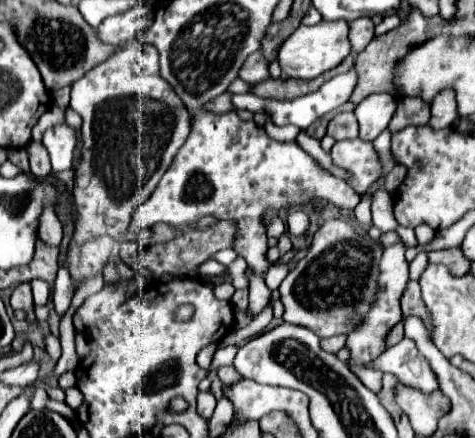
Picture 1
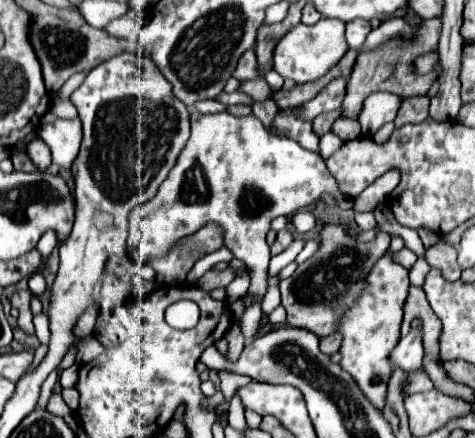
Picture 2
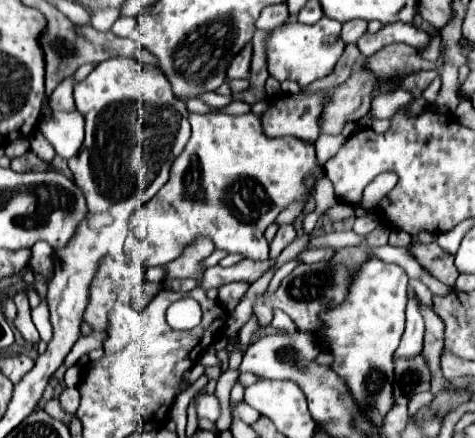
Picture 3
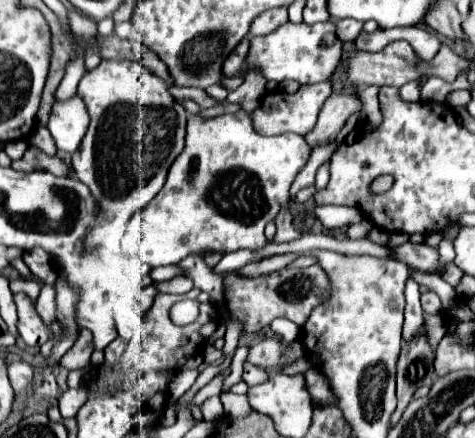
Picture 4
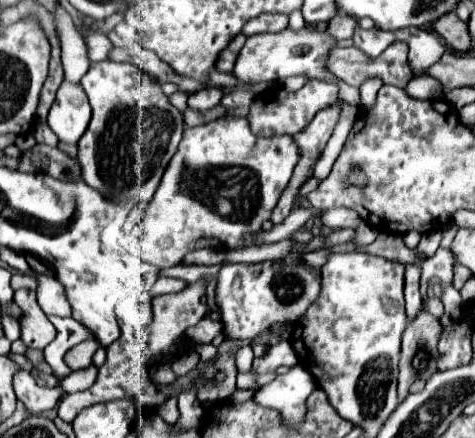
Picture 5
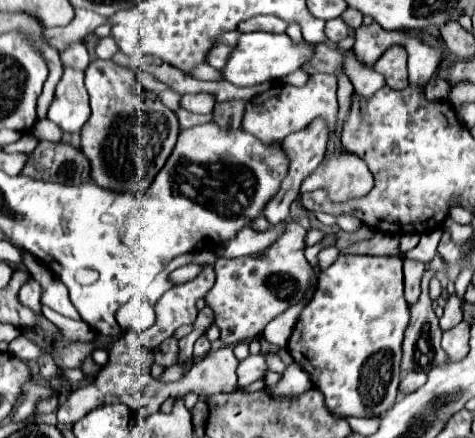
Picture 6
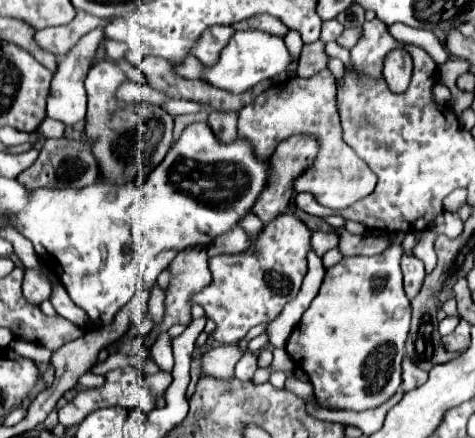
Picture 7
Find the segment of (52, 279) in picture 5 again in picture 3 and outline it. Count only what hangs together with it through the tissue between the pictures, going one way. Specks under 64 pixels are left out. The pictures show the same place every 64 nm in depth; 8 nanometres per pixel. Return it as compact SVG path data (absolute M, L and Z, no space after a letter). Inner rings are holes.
M42 300L40 306L32 310L32 320L34 320L34 324L36 324L38 332L40 332L40 338L44 342L50 342L50 338L52 338L52 324L50 324L50 310L48 310L46 300Z

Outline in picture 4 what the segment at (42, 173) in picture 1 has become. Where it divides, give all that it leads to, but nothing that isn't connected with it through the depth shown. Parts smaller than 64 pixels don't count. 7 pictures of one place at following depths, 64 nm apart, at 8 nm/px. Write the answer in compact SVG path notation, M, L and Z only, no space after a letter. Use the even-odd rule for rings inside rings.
M38 126L38 128L34 130L34 134L30 136L30 144L34 144L36 148L40 148L40 150L48 152L50 156L52 156L52 154L56 154L54 138L52 138L52 134L48 132L48 128L46 128L46 126Z

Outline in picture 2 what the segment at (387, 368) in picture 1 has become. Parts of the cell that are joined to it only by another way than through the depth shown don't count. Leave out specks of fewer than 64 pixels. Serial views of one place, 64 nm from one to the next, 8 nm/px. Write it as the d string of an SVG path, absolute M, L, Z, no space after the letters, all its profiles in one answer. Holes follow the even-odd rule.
M412 328L404 338L400 338L398 346L392 350L390 362L398 368L410 370L422 366L422 328Z

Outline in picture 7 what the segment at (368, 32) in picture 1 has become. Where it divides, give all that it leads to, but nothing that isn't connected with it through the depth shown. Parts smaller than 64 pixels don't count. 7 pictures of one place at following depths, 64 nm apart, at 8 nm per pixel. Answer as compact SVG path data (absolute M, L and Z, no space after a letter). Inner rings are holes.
M326 20L322 22L322 32L320 32L320 40L322 42L330 42L330 40L336 40L340 34L342 34L344 26L338 24L336 20Z

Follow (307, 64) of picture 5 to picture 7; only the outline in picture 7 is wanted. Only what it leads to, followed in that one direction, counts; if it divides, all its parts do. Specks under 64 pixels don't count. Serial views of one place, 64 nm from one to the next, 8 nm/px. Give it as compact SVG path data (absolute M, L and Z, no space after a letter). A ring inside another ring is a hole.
M256 30L236 32L232 40L224 46L224 50L220 52L218 62L214 66L204 66L200 80L214 84L214 86L224 86L226 92L240 94L252 88L254 84L258 84L260 80L274 78L286 72L290 60L292 60L290 52L280 36L268 36L266 32L256 32Z

